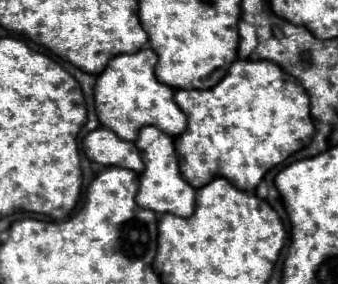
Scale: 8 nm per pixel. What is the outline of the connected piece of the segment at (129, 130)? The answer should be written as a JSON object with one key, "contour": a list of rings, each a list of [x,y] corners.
{"contour":[[[146,47],[132,55],[118,55],[108,61],[106,69],[98,75],[94,85],[94,109],[100,123],[112,129],[124,141],[136,141],[144,125],[154,125],[170,137],[178,137],[186,129],[186,115],[174,103],[172,87],[158,83],[154,75],[156,53]]]}

